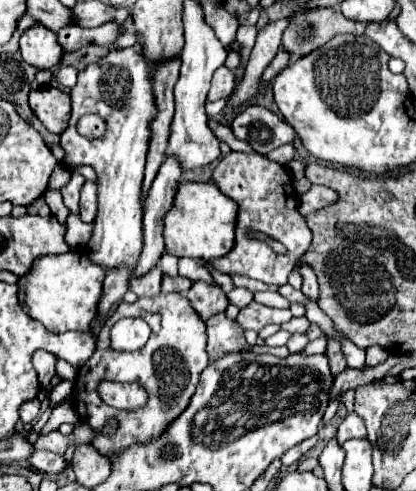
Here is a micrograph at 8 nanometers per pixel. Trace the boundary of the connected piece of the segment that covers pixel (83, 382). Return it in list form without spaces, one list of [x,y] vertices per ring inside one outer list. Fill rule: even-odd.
[[[160,293],[160,295],[154,295],[154,297],[138,297],[134,303],[122,301],[116,307],[114,315],[108,317],[106,323],[102,325],[102,329],[98,333],[94,355],[78,369],[78,383],[76,383],[76,389],[72,393],[72,405],[78,411],[80,419],[84,421],[84,403],[86,403],[86,423],[92,425],[96,431],[102,431],[112,419],[118,421],[118,429],[112,435],[98,435],[92,441],[92,445],[102,455],[104,453],[110,455],[110,453],[122,451],[124,447],[128,447],[132,443],[146,443],[146,441],[158,437],[172,423],[172,419],[176,419],[184,411],[184,407],[188,407],[190,397],[196,391],[200,373],[206,369],[208,363],[210,361],[208,361],[208,353],[206,353],[206,325],[204,325],[200,315],[194,311],[190,301],[182,293]],[[124,317],[142,317],[150,325],[150,329],[152,329],[152,335],[150,335],[148,343],[142,349],[138,349],[138,351],[114,351],[110,347],[110,329],[112,329],[112,325],[116,321],[120,321]],[[102,379],[142,383],[142,387],[146,387],[146,391],[150,391],[150,403],[146,407],[142,407],[142,411],[114,411],[114,407],[106,407],[106,403],[102,403],[102,399],[98,399],[98,383]]]

